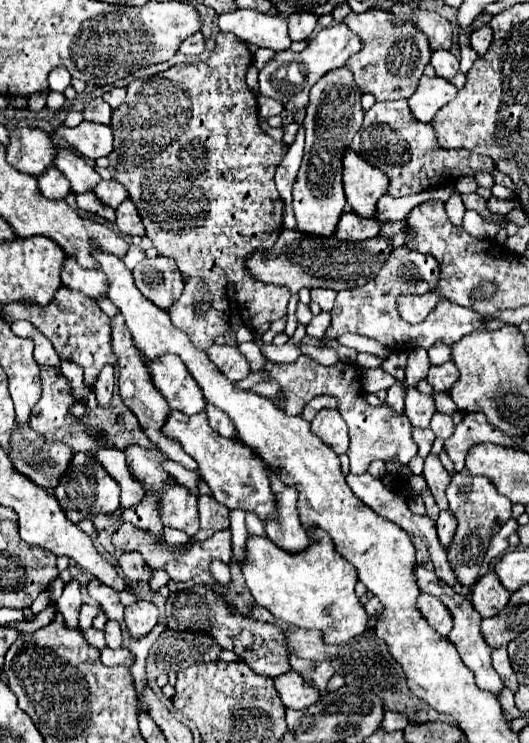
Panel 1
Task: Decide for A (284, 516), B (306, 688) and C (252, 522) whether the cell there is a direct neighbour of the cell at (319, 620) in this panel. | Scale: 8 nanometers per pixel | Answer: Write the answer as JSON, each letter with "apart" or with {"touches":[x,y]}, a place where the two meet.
{"A":{"touches":[288,550]},"B":"apart","C":{"touches":[256,535]}}

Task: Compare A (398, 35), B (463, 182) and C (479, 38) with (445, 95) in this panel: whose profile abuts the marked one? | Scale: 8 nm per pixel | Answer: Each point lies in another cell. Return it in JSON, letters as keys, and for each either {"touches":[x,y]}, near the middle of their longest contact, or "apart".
{"A":{"touches":[417,86]},"B":"apart","C":"apart"}

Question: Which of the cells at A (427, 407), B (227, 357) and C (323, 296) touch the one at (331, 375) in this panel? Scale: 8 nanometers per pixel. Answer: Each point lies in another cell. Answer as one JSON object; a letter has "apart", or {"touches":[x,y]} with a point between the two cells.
{"A":{"touches":[408,419]},"B":{"touches":[244,357]},"C":"apart"}

